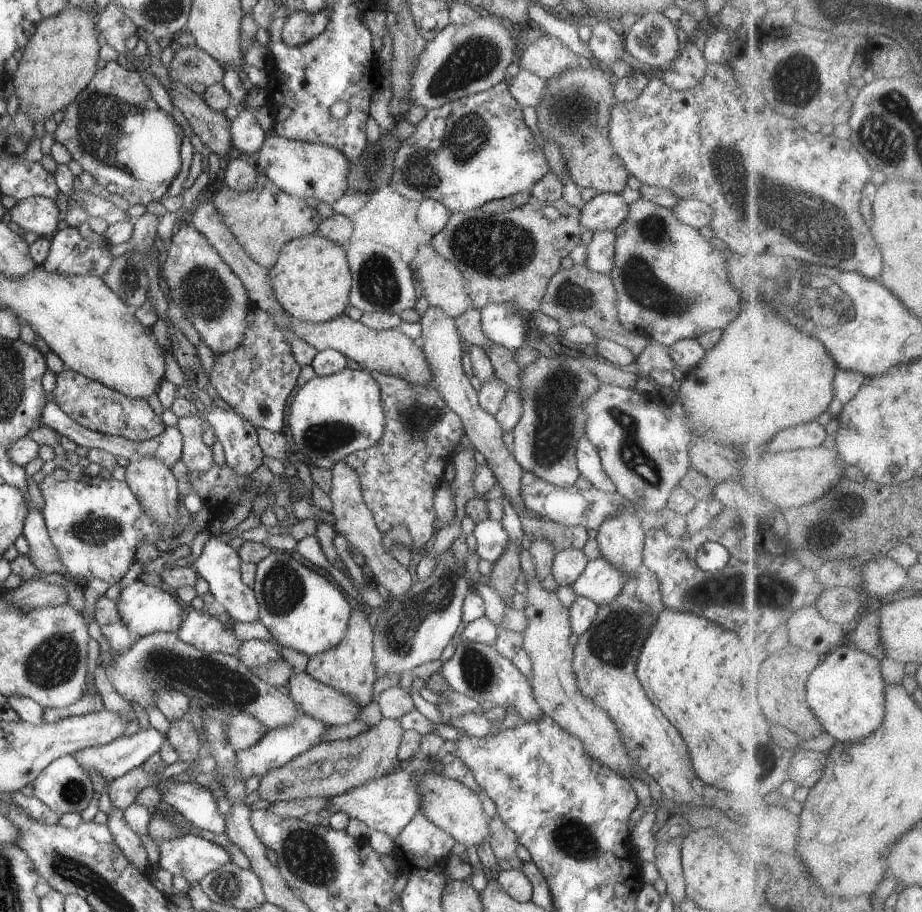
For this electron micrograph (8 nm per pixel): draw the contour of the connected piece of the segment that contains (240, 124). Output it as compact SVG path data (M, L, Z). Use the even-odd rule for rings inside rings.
M242 108L231 122L232 146L239 154L256 154L261 150L265 139L265 131L258 125L254 112Z

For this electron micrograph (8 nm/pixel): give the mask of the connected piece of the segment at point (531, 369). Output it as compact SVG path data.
M578 350L575 354L567 351L562 354L554 352L552 358L540 356L538 360L534 360L532 364L522 368L520 382L522 382L522 386L517 391L522 400L523 412L520 421L511 430L514 435L514 444L510 448L512 457L523 471L532 472L537 478L549 484L564 489L573 489L575 482L581 476L576 466L576 452L578 442L584 436L584 426L588 420L588 414L584 412L584 404L586 404L586 400L592 398L594 392L600 390L602 382L582 366Z

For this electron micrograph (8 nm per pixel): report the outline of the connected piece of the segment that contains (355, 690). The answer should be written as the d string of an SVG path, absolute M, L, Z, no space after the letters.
M362 606L355 608L350 612L350 620L348 620L344 638L334 648L310 656L305 673L322 684L332 686L349 696L354 696L360 702L360 706L368 706L374 697L374 684L380 678L376 672L376 666L374 666L372 638L372 616Z

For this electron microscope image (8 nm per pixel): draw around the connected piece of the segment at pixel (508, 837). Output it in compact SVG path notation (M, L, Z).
M499 817L490 819L490 847L502 870L522 870L523 861L518 857L516 834Z

